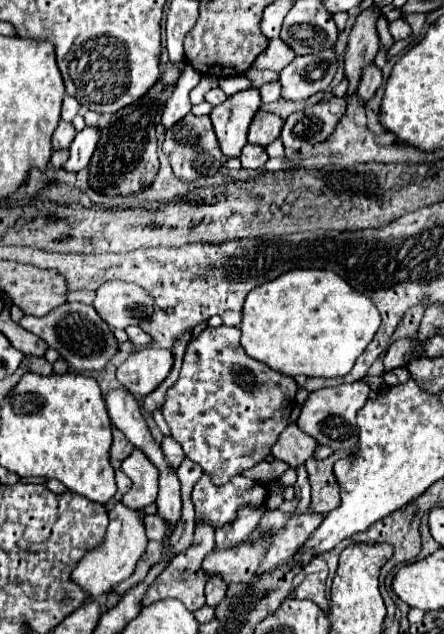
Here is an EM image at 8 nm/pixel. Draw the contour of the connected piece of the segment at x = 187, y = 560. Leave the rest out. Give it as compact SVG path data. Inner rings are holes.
M197 525L195 527L195 545L191 549L187 549L185 553L179 553L173 557L173 561L167 565L167 569L155 579L155 583L149 587L145 599L141 601L143 607L155 603L155 601L161 601L161 599L167 599L167 597L173 597L173 599L179 599L189 611L197 611L199 607L205 605L205 577L201 577L201 561L213 551L215 547L215 541L213 541L213 527L209 525Z

